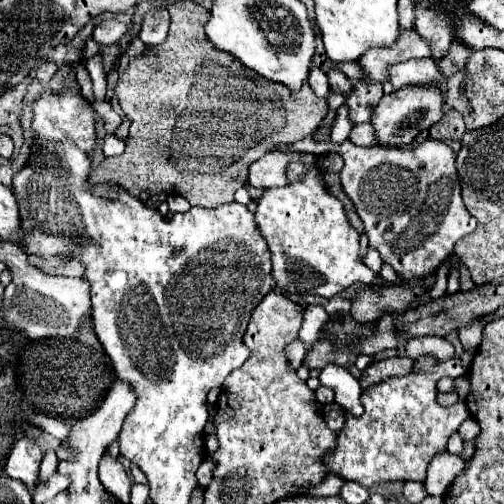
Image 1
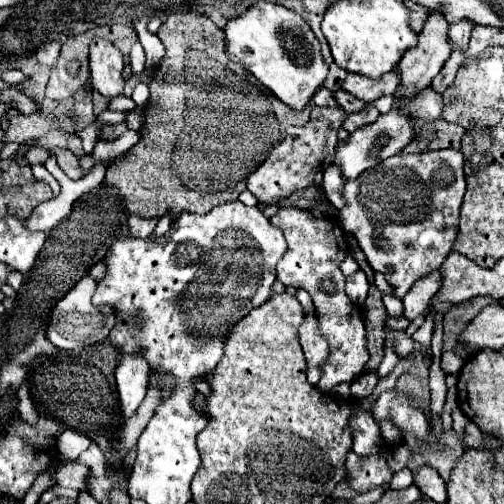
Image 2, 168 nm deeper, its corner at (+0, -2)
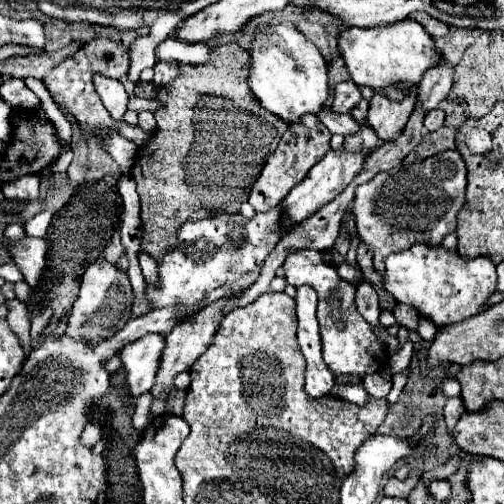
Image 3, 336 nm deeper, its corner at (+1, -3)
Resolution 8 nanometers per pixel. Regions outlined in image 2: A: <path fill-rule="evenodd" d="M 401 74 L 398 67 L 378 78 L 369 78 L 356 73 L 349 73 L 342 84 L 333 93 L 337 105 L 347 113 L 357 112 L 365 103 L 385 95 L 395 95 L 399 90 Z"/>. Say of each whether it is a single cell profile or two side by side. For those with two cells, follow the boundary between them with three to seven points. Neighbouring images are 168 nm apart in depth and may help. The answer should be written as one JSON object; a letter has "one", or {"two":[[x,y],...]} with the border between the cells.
{"A":{"two":[[341,88],[349,91],[364,103]]}}

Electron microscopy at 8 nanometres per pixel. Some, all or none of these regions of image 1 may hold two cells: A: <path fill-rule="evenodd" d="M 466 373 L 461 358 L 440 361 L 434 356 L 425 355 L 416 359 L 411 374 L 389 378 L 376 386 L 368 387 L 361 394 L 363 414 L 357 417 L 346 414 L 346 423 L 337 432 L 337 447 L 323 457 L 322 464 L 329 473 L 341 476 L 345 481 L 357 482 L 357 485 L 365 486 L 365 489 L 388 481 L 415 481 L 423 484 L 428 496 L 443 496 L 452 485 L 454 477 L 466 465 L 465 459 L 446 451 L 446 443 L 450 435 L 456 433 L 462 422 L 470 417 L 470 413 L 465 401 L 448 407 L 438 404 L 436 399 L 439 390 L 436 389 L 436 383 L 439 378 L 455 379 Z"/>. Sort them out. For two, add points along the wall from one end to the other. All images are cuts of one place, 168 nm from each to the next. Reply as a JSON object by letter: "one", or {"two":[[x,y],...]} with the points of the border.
{"A":{"two":[[445,451],[440,452],[427,465],[426,474],[422,482]]}}

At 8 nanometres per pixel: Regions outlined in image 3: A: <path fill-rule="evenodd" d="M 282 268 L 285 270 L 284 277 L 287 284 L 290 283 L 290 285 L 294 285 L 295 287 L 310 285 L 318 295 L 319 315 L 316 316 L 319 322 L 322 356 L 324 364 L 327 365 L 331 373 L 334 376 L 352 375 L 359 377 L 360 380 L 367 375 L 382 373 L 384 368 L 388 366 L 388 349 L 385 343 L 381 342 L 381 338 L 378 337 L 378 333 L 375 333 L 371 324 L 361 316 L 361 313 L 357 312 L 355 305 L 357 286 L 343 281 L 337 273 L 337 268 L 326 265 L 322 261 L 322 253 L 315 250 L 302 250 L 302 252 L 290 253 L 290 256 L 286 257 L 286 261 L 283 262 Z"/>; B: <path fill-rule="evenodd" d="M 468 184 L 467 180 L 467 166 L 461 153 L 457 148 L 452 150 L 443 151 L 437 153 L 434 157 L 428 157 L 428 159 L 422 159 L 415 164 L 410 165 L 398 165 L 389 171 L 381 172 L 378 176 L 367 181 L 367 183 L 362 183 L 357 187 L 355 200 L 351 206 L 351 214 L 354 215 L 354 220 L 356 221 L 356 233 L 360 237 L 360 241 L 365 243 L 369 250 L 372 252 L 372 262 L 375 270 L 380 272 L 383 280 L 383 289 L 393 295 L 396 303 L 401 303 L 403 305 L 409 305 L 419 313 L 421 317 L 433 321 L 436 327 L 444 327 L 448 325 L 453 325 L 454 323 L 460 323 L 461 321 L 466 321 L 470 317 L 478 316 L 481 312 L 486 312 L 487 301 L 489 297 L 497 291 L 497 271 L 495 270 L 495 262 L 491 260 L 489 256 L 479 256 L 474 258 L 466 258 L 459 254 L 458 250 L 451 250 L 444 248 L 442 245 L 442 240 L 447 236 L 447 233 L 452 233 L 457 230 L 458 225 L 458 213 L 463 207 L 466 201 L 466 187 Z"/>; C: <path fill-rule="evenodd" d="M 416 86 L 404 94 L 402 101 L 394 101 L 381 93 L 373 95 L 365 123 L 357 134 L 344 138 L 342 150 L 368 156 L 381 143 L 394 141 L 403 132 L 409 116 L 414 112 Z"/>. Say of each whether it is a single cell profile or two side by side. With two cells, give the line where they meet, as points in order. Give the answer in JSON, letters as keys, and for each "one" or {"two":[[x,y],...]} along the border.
{"A":"one","B":{"two":[[441,244],[415,242],[407,248],[390,252],[383,259],[383,268],[380,272]]},"C":{"two":[[365,122],[375,137],[381,142]]}}

